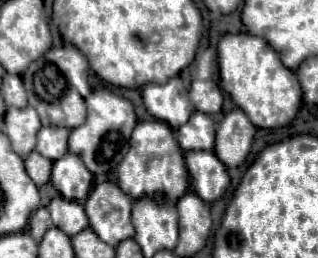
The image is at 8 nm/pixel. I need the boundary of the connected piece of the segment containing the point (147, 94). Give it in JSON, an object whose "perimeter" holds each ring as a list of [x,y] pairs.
{"perimeter":[[[178,76],[170,78],[166,84],[146,84],[141,89],[146,110],[154,118],[168,122],[172,128],[186,124],[192,114],[192,106],[186,94],[188,92]]]}

